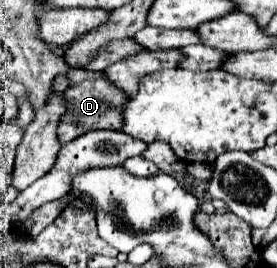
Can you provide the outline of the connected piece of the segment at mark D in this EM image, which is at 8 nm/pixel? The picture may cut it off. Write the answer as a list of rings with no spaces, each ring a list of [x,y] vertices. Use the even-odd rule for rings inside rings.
[[[65,68],[65,76],[69,80],[69,88],[65,90],[67,98],[67,112],[59,120],[57,136],[61,144],[75,140],[77,136],[89,130],[115,130],[121,124],[121,108],[127,102],[127,96],[117,90],[101,72],[85,72],[75,68]]]

